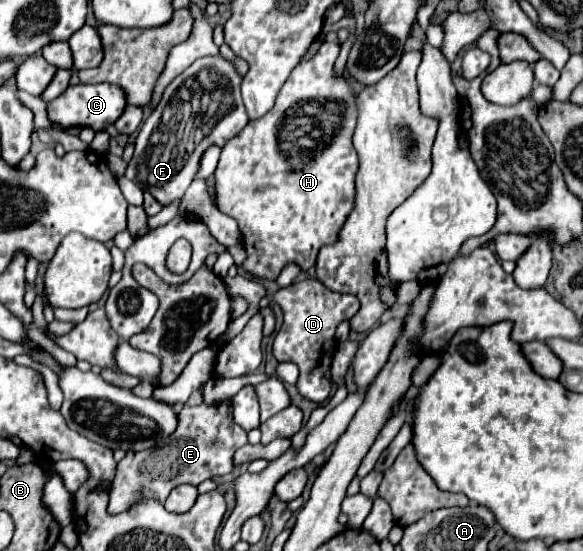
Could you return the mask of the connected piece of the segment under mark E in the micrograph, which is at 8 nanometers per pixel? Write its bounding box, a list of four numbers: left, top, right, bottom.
[108,401,248,515]

